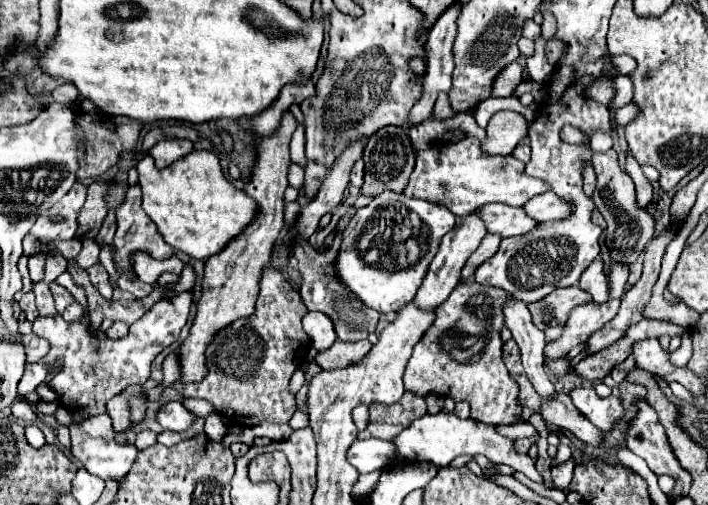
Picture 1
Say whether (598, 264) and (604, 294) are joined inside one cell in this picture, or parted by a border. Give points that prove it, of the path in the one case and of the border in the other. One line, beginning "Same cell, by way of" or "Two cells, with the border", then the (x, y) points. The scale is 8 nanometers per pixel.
Same cell, by way of (594, 284)

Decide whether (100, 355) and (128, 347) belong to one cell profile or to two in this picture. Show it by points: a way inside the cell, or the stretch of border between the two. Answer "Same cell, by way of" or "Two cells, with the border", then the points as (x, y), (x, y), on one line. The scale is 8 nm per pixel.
Same cell, by way of (107, 356)

